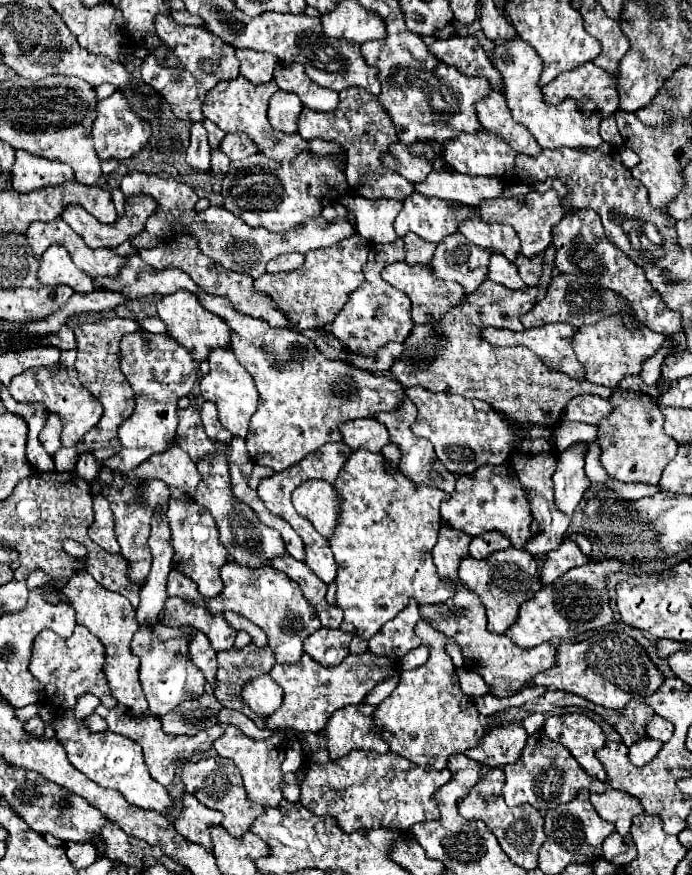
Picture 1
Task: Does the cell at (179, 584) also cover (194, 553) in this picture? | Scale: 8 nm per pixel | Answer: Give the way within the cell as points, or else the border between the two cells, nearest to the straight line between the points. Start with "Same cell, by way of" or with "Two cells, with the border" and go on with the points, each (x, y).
Two cells, with the border (172, 569), (176, 569), (179, 573), (183, 573), (185, 577), (188, 577), (190, 582), (196, 585), (196, 590), (204, 598), (212, 599), (218, 595)

